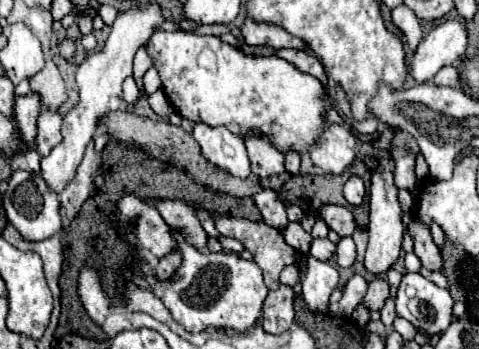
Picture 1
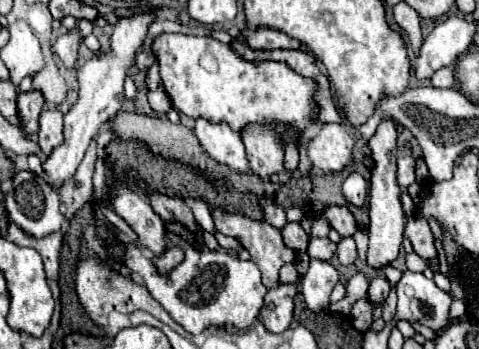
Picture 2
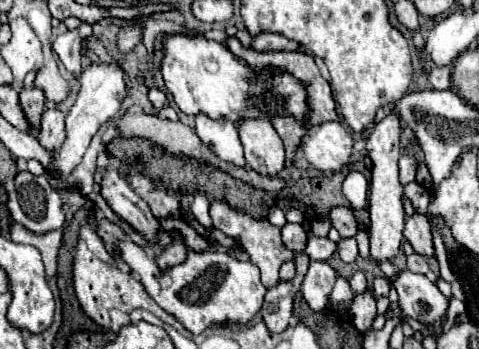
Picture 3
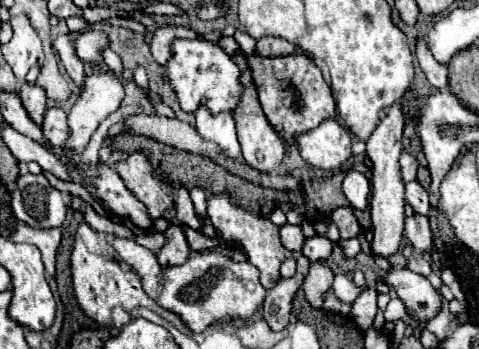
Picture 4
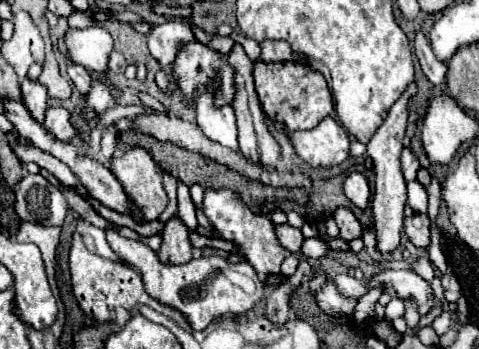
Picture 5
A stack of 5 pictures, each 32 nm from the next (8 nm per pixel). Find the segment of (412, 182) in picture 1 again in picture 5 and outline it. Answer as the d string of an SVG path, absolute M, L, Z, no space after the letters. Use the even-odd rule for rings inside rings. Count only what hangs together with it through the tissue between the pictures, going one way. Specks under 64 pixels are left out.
M404 148L404 180L406 180L406 182L416 180L418 168L420 168L418 158L416 158L408 148Z

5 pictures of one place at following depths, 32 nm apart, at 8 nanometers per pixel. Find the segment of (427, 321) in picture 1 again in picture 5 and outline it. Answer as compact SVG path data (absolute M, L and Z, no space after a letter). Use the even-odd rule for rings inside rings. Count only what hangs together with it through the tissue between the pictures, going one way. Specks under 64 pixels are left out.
M384 270L374 276L374 284L378 288L384 288L384 286L394 288L398 298L412 300L420 316L426 316L438 304L438 298L434 296L430 282L426 282L412 270Z

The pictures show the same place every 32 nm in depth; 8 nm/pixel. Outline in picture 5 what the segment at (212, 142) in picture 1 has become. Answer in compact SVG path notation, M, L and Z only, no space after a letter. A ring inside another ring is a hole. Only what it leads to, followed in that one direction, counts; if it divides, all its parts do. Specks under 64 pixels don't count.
M204 88L198 96L196 122L198 122L198 128L204 132L204 136L208 136L210 140L216 140L218 144L224 144L234 152L240 152L240 146L236 140L234 110L232 106L212 108L210 88Z

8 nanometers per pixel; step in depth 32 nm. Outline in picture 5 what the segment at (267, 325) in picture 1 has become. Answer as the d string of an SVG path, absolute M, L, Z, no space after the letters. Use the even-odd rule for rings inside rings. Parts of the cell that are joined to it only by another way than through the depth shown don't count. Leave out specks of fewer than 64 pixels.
M296 254L296 256L300 258L296 274L290 276L290 278L286 278L284 282L280 282L278 286L274 286L274 288L270 288L266 292L266 312L264 312L264 316L276 328L280 328L282 324L286 324L288 310L290 310L290 296L302 284L302 280L306 280L310 276L310 270L312 270L312 266L300 254Z

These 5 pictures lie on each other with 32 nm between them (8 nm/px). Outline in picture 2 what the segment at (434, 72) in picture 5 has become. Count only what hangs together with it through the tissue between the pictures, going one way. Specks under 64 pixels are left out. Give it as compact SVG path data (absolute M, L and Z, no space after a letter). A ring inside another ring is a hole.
M440 68L430 80L432 80L432 84L438 86L438 88L458 88L454 68Z

